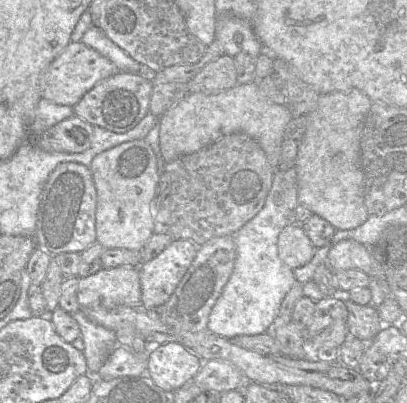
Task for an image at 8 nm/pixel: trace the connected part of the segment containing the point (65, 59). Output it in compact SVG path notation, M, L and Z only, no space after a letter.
M81 41L70 42L43 74L41 95L56 105L74 107L98 82L118 72L116 65L96 50Z

